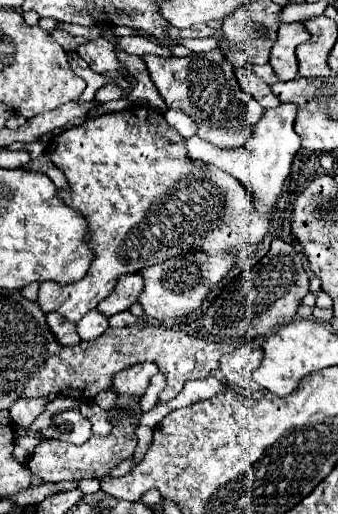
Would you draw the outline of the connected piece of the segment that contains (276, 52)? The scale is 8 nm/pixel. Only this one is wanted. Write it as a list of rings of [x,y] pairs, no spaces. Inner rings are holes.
[[[301,22],[281,24],[281,28],[277,30],[277,40],[271,48],[269,64],[279,80],[287,82],[297,76],[295,48],[305,40],[309,40],[309,34],[305,32],[305,28],[301,28]]]

